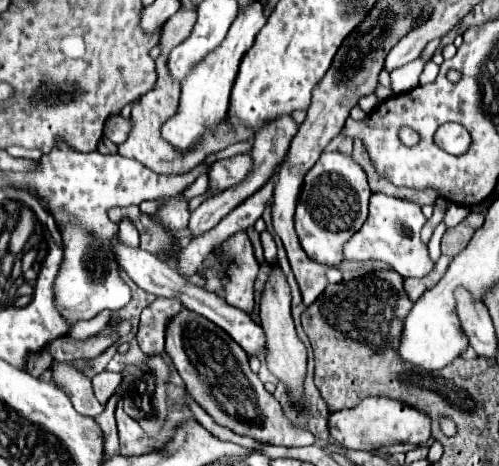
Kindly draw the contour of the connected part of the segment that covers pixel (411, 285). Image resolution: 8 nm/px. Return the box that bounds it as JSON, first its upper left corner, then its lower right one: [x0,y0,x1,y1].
[405,256,449,302]

